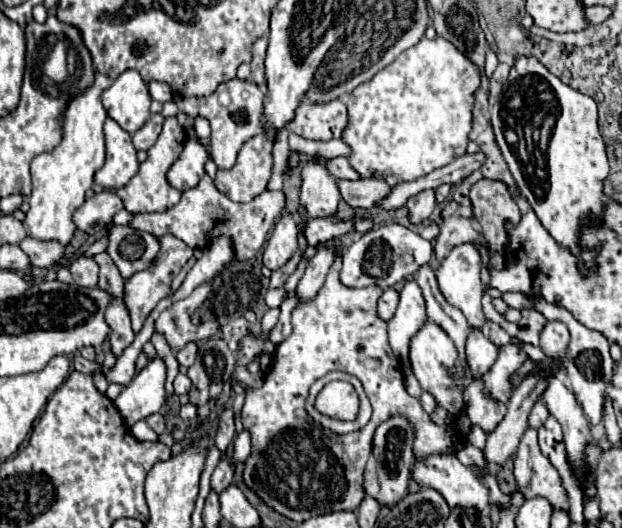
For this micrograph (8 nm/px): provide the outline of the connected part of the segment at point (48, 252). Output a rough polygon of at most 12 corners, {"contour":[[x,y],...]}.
{"contour":[[25,237],[19,247],[33,267],[53,267],[63,245]]}

